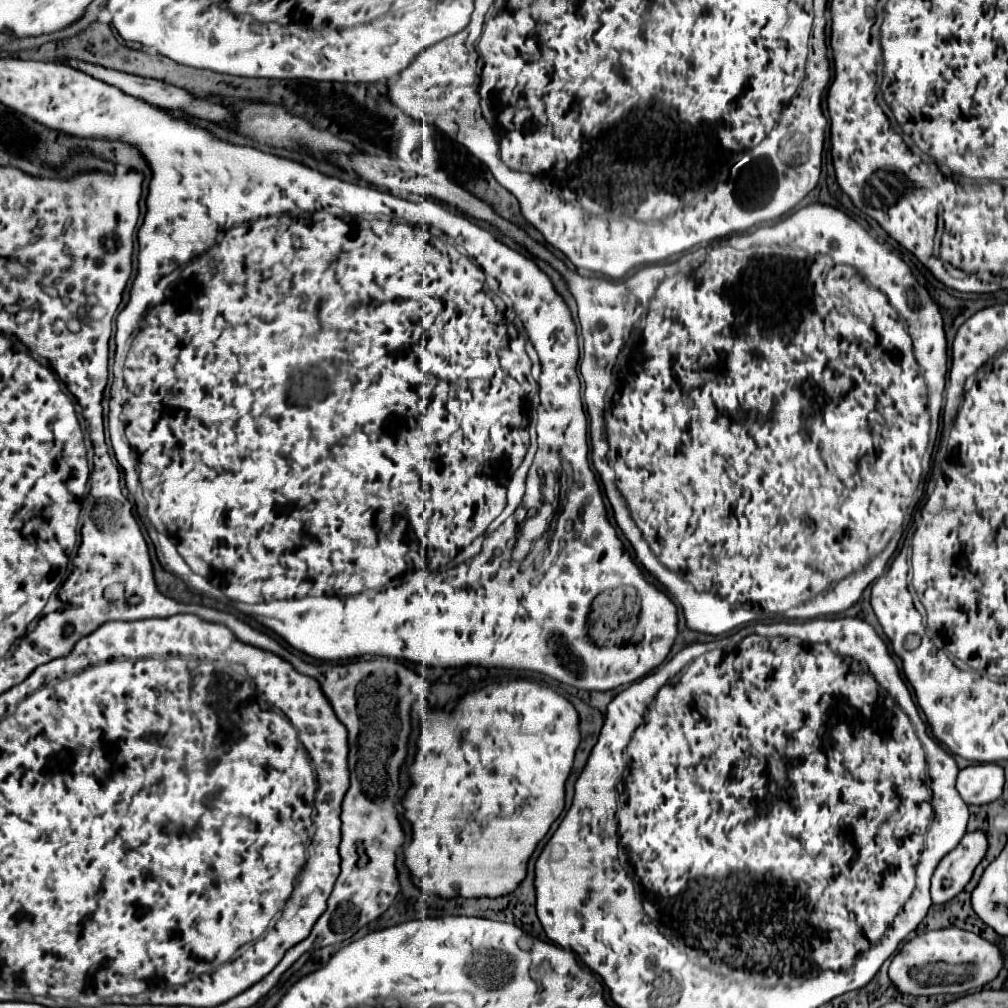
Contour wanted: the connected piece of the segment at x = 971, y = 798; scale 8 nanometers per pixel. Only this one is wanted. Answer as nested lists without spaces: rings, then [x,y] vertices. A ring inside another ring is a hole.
[[[999,764],[967,766],[957,776],[957,792],[967,804],[989,804],[1003,794],[1005,772]]]

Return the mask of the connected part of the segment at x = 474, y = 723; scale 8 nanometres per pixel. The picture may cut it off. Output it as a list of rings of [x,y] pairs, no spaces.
[[[511,680],[511,682],[491,684],[481,690],[473,690],[473,692],[463,694],[451,710],[429,712],[423,720],[423,732],[419,738],[419,750],[417,750],[415,762],[409,768],[409,776],[411,776],[413,786],[407,792],[407,796],[403,798],[403,808],[405,808],[403,816],[405,816],[405,820],[409,820],[411,830],[413,830],[411,842],[407,844],[405,854],[403,854],[403,862],[409,868],[415,886],[419,886],[423,894],[433,894],[433,896],[439,896],[445,900],[451,900],[457,896],[473,898],[473,900],[501,898],[501,896],[515,892],[527,876],[527,864],[529,864],[531,854],[535,852],[537,844],[545,838],[551,824],[563,812],[565,782],[571,774],[575,752],[577,752],[579,744],[581,744],[581,730],[579,730],[579,712],[575,710],[575,706],[567,698],[563,698],[561,694],[551,690],[549,686],[541,686],[541,684],[535,684],[529,680]]]

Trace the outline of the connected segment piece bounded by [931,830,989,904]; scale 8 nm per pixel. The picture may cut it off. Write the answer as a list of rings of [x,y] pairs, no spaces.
[[[983,830],[967,832],[963,836],[959,846],[939,862],[931,878],[933,904],[949,902],[967,886],[975,868],[985,858],[987,846],[987,834]]]

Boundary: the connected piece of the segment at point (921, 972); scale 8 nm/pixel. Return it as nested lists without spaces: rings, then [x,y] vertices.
[[[943,928],[927,934],[917,934],[909,940],[889,966],[889,978],[899,992],[911,996],[935,996],[935,994],[965,994],[975,988],[983,988],[997,978],[1003,968],[1001,950],[979,934],[961,928]]]

